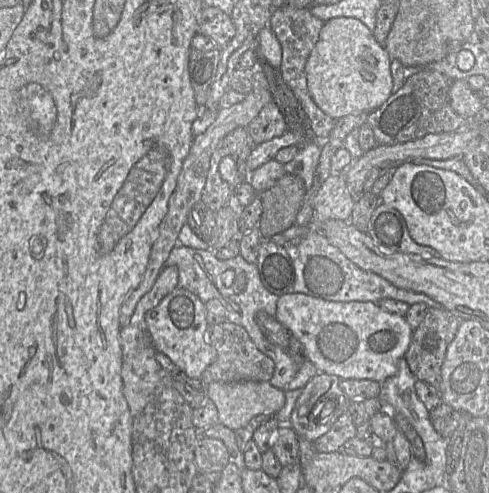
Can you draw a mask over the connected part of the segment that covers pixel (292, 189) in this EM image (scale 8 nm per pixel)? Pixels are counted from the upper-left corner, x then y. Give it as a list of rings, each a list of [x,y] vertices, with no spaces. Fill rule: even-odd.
[[[286,173],[280,179],[278,179],[270,188],[262,192],[260,195],[262,199],[262,215],[258,222],[258,229],[260,230],[261,236],[264,239],[271,239],[275,234],[282,233],[283,231],[292,227],[296,222],[296,217],[300,211],[306,195],[306,188],[304,181],[297,174]]]

